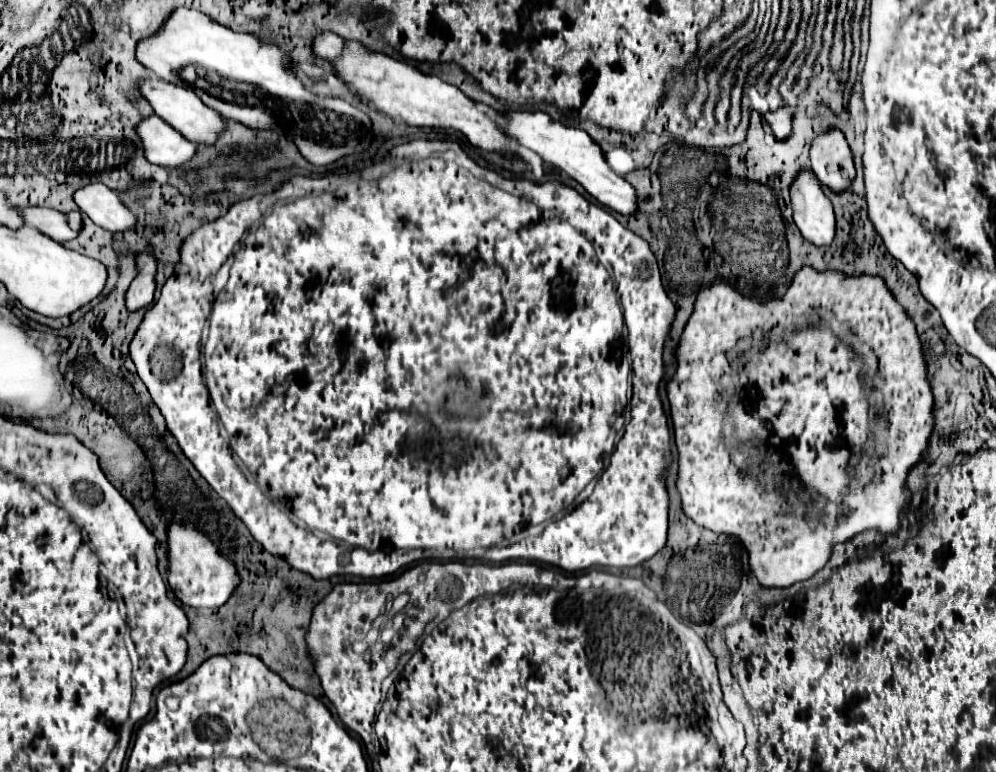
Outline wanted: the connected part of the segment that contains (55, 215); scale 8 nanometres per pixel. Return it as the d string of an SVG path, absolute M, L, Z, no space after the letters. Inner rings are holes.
M33 207L33 209L19 209L23 219L25 219L25 225L31 225L35 229L39 229L41 233L49 235L51 239L59 241L59 243L65 243L65 241L71 241L75 239L79 233L69 229L67 221L65 221L65 215L59 213L59 211L53 211L53 209L43 209L43 207Z

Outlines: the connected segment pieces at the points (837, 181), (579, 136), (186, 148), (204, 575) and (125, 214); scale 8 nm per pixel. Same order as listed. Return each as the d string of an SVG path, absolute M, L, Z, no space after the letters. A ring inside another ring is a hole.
M837 129L821 135L811 145L811 169L831 191L847 191L855 181L855 165L845 135Z
M507 113L507 127L505 133L517 141L519 145L535 151L543 161L553 163L557 169L565 171L569 177L573 177L577 183L585 187L589 195L593 195L599 203L615 209L621 215L633 215L639 209L635 187L625 181L625 177L617 175L609 163L605 161L605 155L601 147L581 129L571 129L561 123L555 123L547 113Z
M147 117L137 125L137 133L145 147L145 157L153 165L179 169L197 155L197 145L183 139L179 131L159 117Z
M173 523L169 527L169 585L183 605L195 609L217 609L229 599L237 583L239 577L235 573L235 565L221 557L217 547L201 535L197 527L191 527L189 523Z
M91 183L79 189L75 193L75 203L95 225L111 233L125 233L137 225L137 215L103 183Z

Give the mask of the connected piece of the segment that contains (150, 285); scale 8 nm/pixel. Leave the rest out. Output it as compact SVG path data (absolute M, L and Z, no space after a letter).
M139 255L137 263L141 267L139 275L133 279L133 283L127 289L125 295L125 307L129 313L135 313L143 307L147 307L153 301L155 293L155 259L149 255Z

